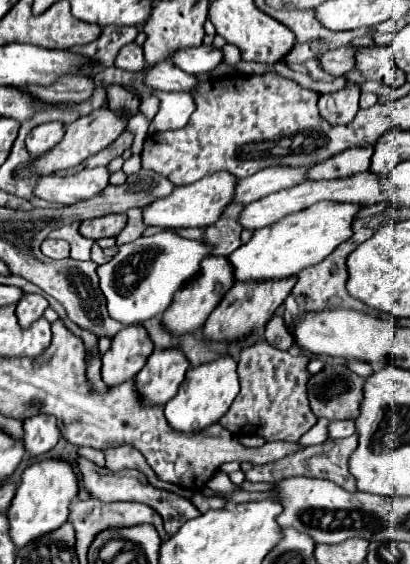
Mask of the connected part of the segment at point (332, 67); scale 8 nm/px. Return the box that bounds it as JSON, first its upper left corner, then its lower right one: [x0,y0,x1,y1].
[319,46,357,76]

